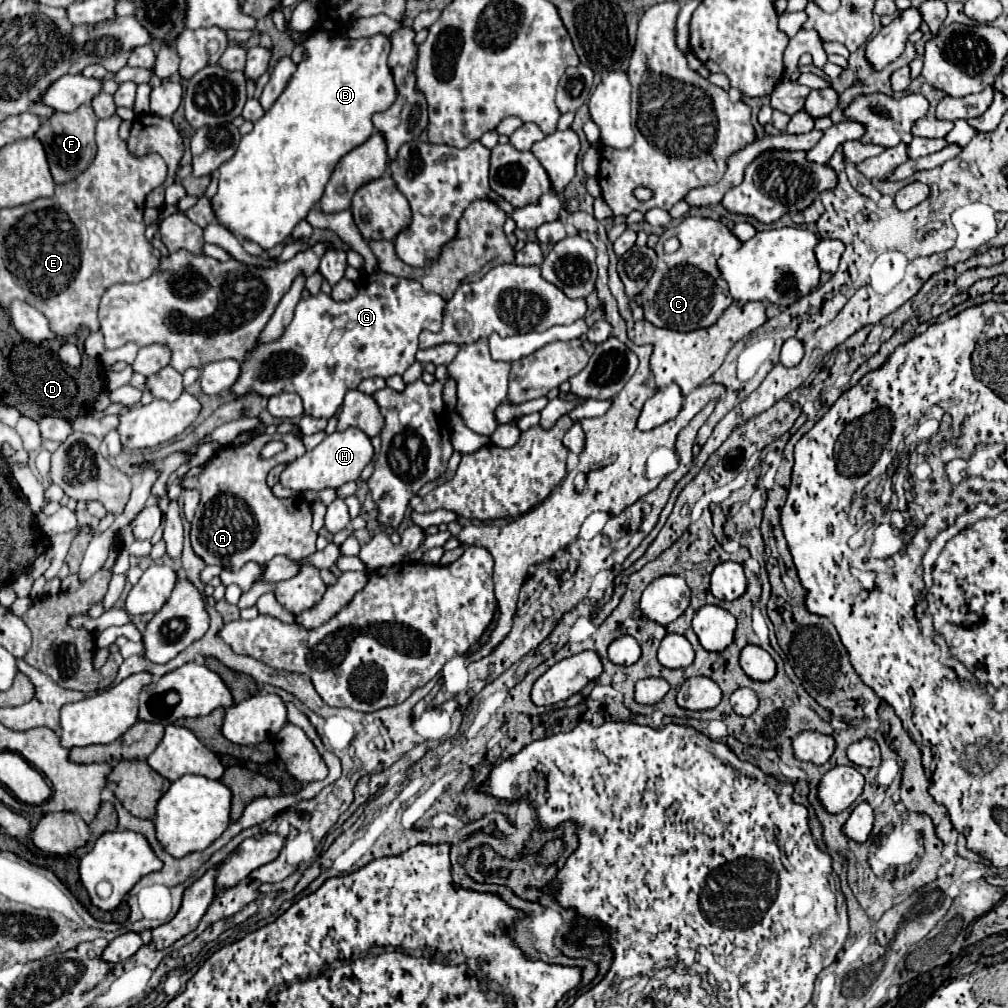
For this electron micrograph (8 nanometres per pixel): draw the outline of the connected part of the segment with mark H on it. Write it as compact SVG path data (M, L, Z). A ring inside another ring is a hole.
M350 427L344 433L334 431L332 435L326 435L318 447L306 451L302 457L292 461L280 475L280 483L294 491L320 491L328 487L334 489L348 481L356 481L364 471L364 467L372 461L372 457L374 457L374 447L364 431L356 427Z

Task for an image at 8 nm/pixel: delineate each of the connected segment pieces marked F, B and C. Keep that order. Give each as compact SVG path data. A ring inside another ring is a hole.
M82 105L72 113L54 113L48 121L42 123L42 129L38 129L36 137L42 141L50 171L56 183L66 183L74 177L78 177L96 157L96 143L94 143L94 129L96 129L98 117L92 109L92 105Z
M328 31L298 35L304 49L304 59L298 63L296 73L272 109L266 111L264 117L254 123L254 129L242 137L234 157L220 165L218 193L212 199L216 219L236 237L250 239L264 251L284 243L292 229L306 219L308 211L320 201L328 177L340 157L372 137L374 127L370 125L370 117L378 111L386 111L398 97L394 75L388 67L388 55L392 51L388 35L378 33L368 39L348 39L328 35Z
M686 217L682 223L668 227L654 251L658 253L658 265L648 281L648 285L642 289L642 307L644 307L644 319L654 323L656 327L676 329L676 331L692 331L706 325L712 325L722 311L732 303L730 293L726 289L726 281L722 281L716 259L730 249L738 249L742 245L728 227L724 227L720 221L704 219L704 217ZM670 237L680 239L680 249L676 253L664 253L664 241Z

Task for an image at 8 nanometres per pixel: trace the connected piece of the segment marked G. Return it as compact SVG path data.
M378 271L378 273L372 273L372 275L366 275L362 281L360 281L360 287L358 287L358 295L350 301L334 301L330 295L324 295L324 293L318 293L316 297L308 297L308 299L302 299L298 305L296 305L296 313L294 313L294 319L292 323L286 327L286 333L274 341L274 343L266 343L266 345L256 345L246 361L242 363L242 373L238 377L238 381L234 383L234 389L230 389L236 397L244 397L246 393L258 393L258 395L264 395L264 397L272 397L276 393L282 393L282 391L292 391L292 393L298 393L304 401L304 413L306 415L314 415L314 417L334 417L344 401L344 395L350 391L350 389L356 389L360 385L362 379L368 379L368 377L392 377L392 375L402 375L414 361L416 361L416 351L418 351L418 335L428 329L428 331L440 331L442 329L442 313L444 313L444 307L446 307L446 301L436 295L436 293L428 293L422 289L422 285L418 281L410 281L410 279L396 279L394 275L390 273L384 273L384 271Z

